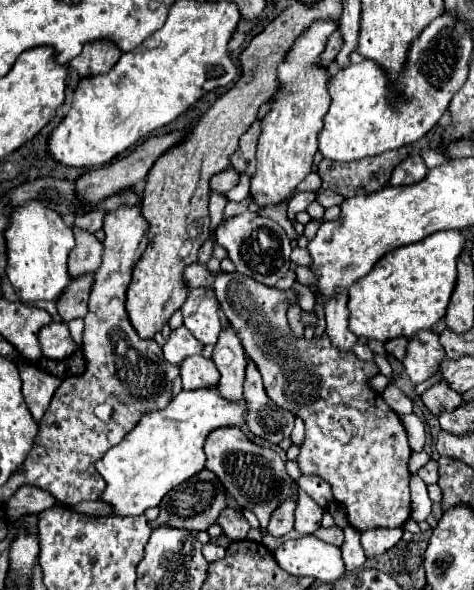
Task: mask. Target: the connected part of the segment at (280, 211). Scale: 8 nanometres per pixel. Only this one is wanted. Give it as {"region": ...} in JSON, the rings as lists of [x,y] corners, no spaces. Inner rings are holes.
{"region":[[[283,202],[275,206],[268,206],[267,208],[259,209],[257,215],[276,221],[285,230],[290,240],[298,239],[299,236],[287,217],[287,205],[288,202]]]}

